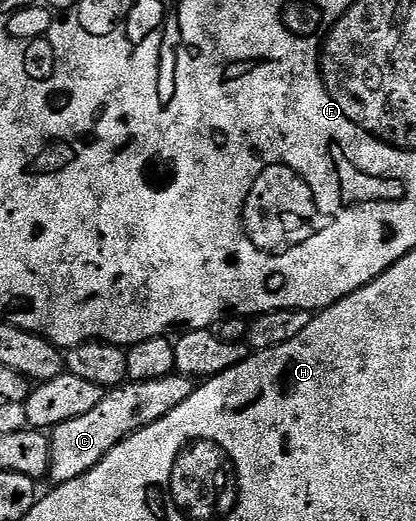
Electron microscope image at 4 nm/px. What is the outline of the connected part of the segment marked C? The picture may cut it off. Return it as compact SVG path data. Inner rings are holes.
M173 374L166 378L158 378L154 382L138 382L133 380L119 384L117 388L109 388L104 393L102 402L90 410L90 414L82 414L82 418L70 418L70 422L62 422L51 429L50 466L47 479L53 485L65 484L82 474L89 472L114 446L118 446L128 436L141 432L146 426L166 418L170 410L182 406L186 398L198 387L191 376Z

